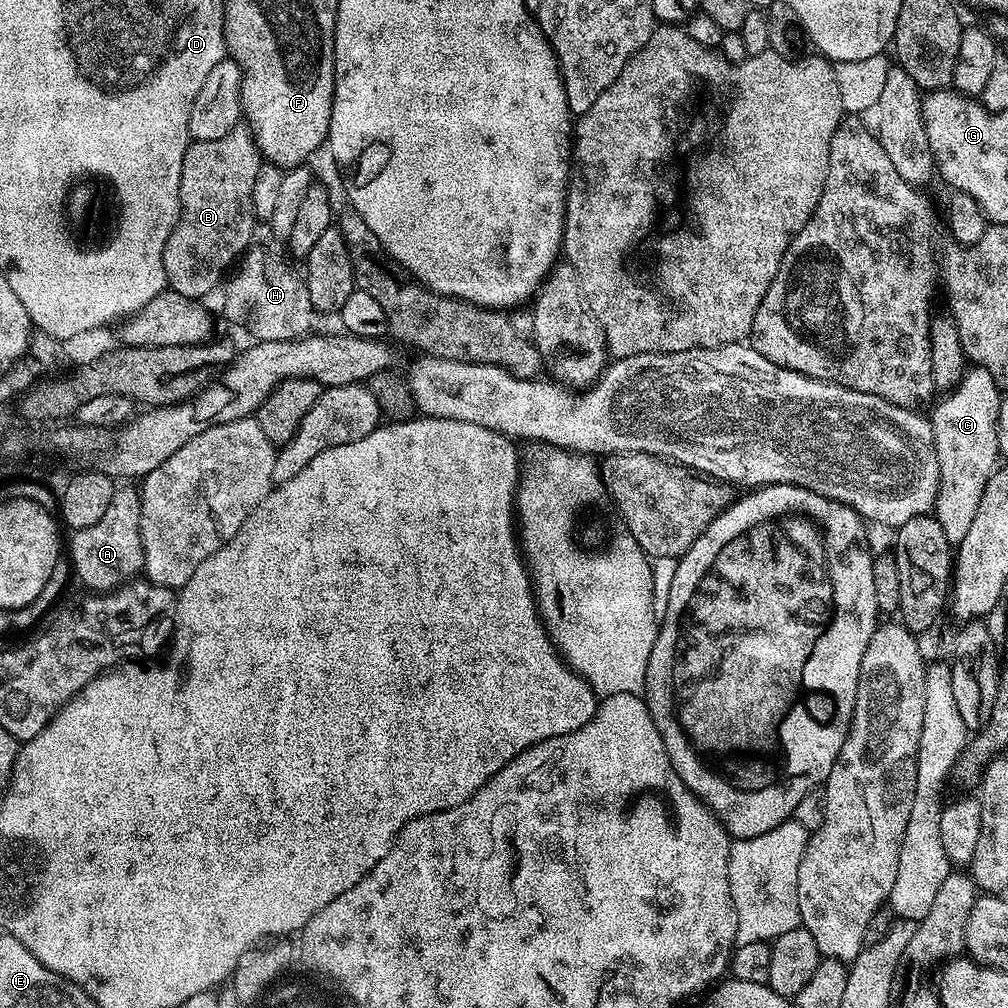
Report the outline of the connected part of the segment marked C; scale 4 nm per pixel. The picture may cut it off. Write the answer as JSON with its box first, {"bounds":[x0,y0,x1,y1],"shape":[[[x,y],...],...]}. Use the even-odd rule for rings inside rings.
{"bounds":[930,366,1002,546],"shape":[[[972,366],[965,371],[959,386],[947,393],[947,395],[941,399],[944,401],[933,410],[932,416],[930,415],[932,437],[934,438],[934,450],[936,451],[936,457],[938,458],[938,474],[940,475],[940,485],[938,486],[938,494],[936,495],[934,515],[936,521],[942,526],[942,534],[946,534],[948,543],[952,546],[959,546],[962,542],[962,538],[966,538],[966,533],[970,531],[970,526],[974,523],[974,514],[978,514],[978,502],[982,502],[982,494],[986,490],[986,486],[990,482],[993,472],[995,472],[998,467],[998,461],[996,461],[996,459],[1001,459],[1002,456],[1000,443],[998,442],[998,430],[996,429],[1000,425],[1000,401],[1002,399],[1002,393],[1000,392],[1002,392],[1001,385],[997,384],[994,377],[990,374],[990,370],[986,370],[979,366]]]}

